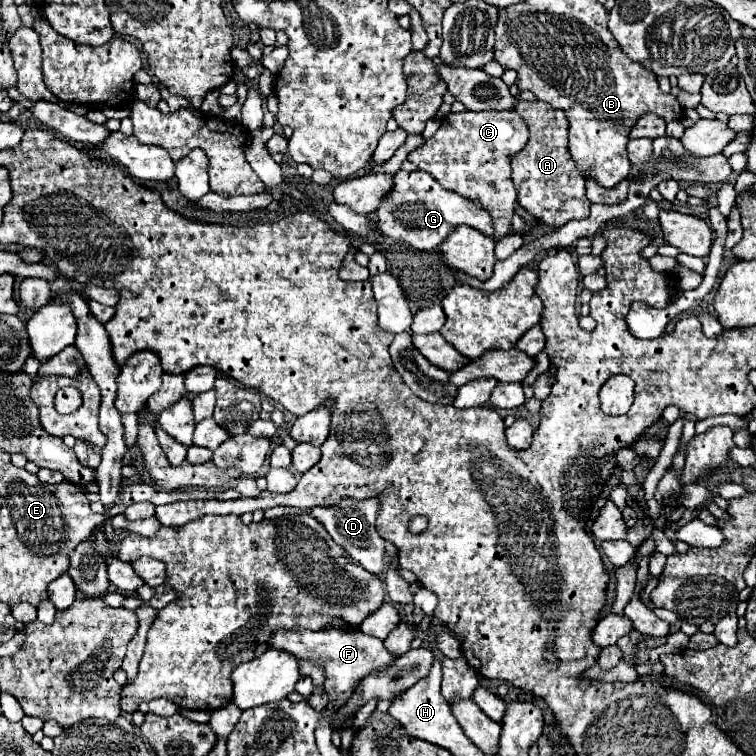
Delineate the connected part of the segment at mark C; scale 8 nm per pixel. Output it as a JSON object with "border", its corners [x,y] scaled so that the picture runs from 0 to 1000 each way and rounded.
{"border":[[[679,146],[671,148],[604,148],[604,151],[591,151],[591,156],[583,161],[581,172],[575,175],[573,183],[562,185],[560,193],[552,198],[541,201],[538,212],[549,217],[554,225],[567,228],[589,251],[599,251],[620,265],[634,265],[639,275],[649,283],[652,302],[655,302],[655,317],[663,317],[671,312],[676,302],[676,286],[681,280],[684,270],[684,251],[676,238],[676,209],[694,193],[700,183],[697,164],[692,164],[689,153],[684,153]]]}

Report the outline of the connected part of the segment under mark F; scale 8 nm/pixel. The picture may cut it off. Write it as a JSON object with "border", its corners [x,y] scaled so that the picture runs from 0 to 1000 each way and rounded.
{"border":[[[438,831],[438,833],[425,833],[425,836],[411,836],[411,833],[372,833],[358,841],[356,852],[366,860],[385,862],[396,876],[411,876],[419,878],[427,886],[430,902],[427,913],[435,921],[435,937],[451,937],[459,929],[459,921],[464,921],[464,910],[475,905],[478,894],[485,889],[493,889],[496,884],[507,884],[507,878],[515,878],[522,873],[517,868],[507,849],[496,841],[485,841],[478,833],[459,836],[451,831]]]}

